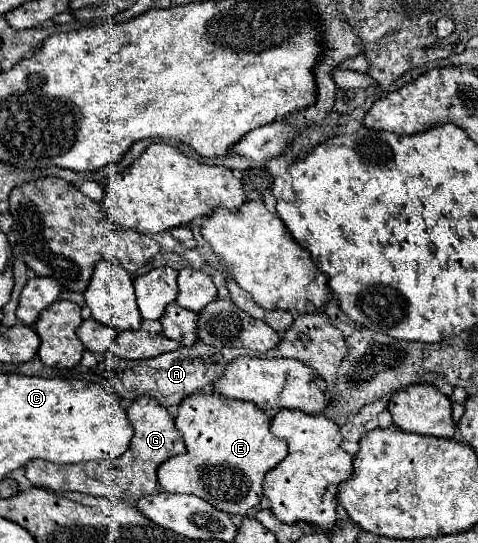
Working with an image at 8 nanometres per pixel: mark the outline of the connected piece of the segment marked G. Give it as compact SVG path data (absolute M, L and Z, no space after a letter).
M148 396L136 398L136 402L132 402L132 406L128 408L128 420L134 426L134 436L130 440L130 450L126 450L122 456L104 462L86 462L86 464L70 464L70 466L52 464L46 460L32 460L26 464L26 478L34 486L48 488L52 492L72 490L90 496L118 498L128 504L136 504L142 496L158 494L160 488L158 488L156 470L168 458L176 454L184 454L186 446L182 434L180 430L176 430L168 410Z

